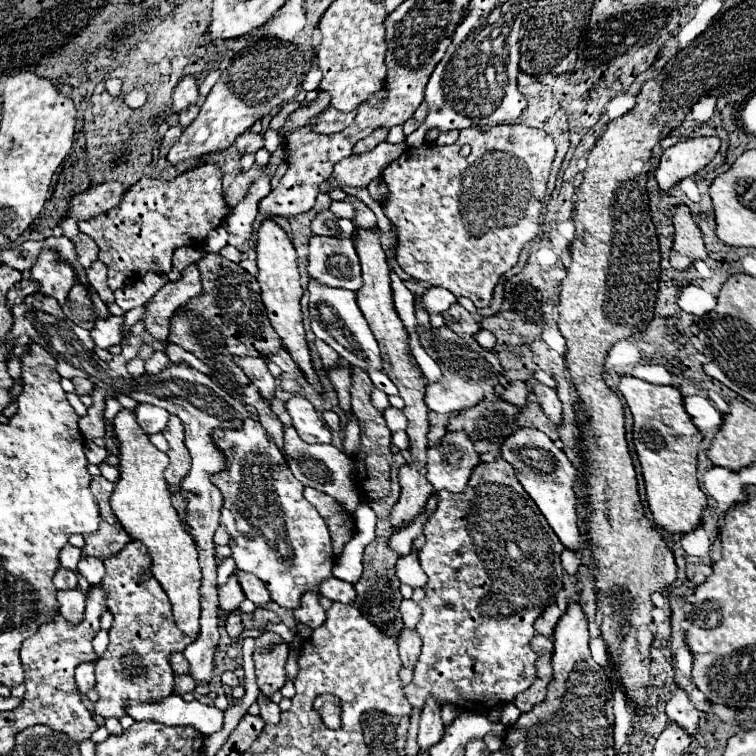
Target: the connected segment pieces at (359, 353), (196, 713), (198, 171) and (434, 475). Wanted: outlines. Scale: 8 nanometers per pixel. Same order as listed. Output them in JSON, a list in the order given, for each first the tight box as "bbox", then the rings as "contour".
[{"bbox":[308,278,382,370],"contour":[[[312,278],[308,284],[308,292],[310,292],[310,320],[312,320],[310,326],[312,326],[312,332],[316,334],[316,338],[320,338],[328,346],[332,346],[342,358],[346,358],[350,362],[350,366],[358,366],[362,370],[370,370],[370,368],[382,370],[378,342],[376,342],[374,334],[370,332],[370,326],[366,324],[358,304],[356,304],[356,294],[350,290],[324,286]]]},{"bbox":[127,693,224,736],"contour":[[[172,693],[159,702],[127,701],[127,714],[135,721],[154,720],[168,726],[192,726],[209,736],[223,725],[224,712],[197,700],[186,702]]]},{"bbox":[78,164,228,290],"contour":[[[202,164],[168,182],[140,178],[124,192],[118,206],[94,218],[78,220],[80,232],[90,236],[100,248],[98,260],[108,268],[108,286],[118,290],[126,280],[146,272],[168,274],[176,248],[204,242],[208,232],[218,228],[228,214],[222,176],[216,164]]]},{"bbox":[428,432,480,492],"contour":[[[446,432],[446,436],[432,448],[428,448],[428,480],[434,490],[464,492],[472,470],[480,464],[480,454],[474,450],[466,432]]]}]

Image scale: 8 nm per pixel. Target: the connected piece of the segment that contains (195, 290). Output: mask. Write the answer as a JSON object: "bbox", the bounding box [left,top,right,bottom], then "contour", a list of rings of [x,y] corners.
{"bbox":[144,264,202,342],"contour":[[[190,264],[184,268],[184,274],[178,282],[168,282],[166,286],[162,286],[156,296],[146,304],[148,306],[148,312],[144,316],[144,324],[146,324],[146,330],[166,342],[168,340],[168,324],[170,324],[170,316],[174,314],[174,310],[200,296],[202,294],[202,284],[200,284],[200,270],[196,264]]]}

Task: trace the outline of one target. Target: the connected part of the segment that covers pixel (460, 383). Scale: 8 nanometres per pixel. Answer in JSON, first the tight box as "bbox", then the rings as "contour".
{"bbox":[416,326,504,412],"contour":[[[416,326],[416,334],[420,338],[422,348],[436,360],[436,364],[442,370],[442,378],[434,384],[428,384],[425,394],[425,403],[429,410],[434,412],[458,412],[472,408],[478,404],[486,394],[494,392],[494,386],[498,384],[498,376],[504,372],[498,358],[482,348],[476,340],[466,340],[452,332],[448,326],[440,328],[422,328]]]}

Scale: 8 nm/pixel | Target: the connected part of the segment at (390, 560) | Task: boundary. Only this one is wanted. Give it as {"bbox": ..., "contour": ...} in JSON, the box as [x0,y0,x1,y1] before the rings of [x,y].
{"bbox":[354,536,404,638],"contour":[[[376,536],[364,550],[364,574],[358,580],[358,584],[354,586],[358,596],[354,606],[370,620],[374,622],[378,628],[382,628],[382,632],[398,638],[398,632],[404,628],[402,622],[402,614],[400,614],[400,602],[402,602],[402,594],[400,594],[400,580],[396,576],[396,560],[400,556],[396,552],[392,552],[392,548],[388,546],[388,538]]]}

